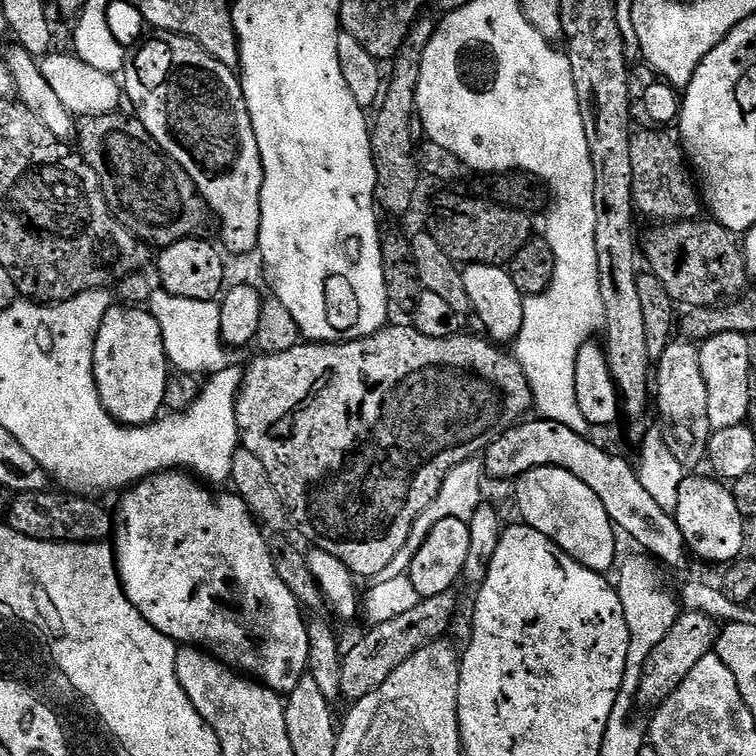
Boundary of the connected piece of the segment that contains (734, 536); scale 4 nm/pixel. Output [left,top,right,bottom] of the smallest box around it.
[674,474,746,566]

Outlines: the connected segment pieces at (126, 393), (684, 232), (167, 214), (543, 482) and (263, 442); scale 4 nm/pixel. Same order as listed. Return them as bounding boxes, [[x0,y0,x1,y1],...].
[[94,304,170,426],[642,218,750,309],[74,115,214,249],[514,468,617,574],[236,326,533,578]]

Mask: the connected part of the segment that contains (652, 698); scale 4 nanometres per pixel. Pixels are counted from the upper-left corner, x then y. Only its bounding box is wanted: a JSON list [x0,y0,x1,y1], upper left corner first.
[636,611,718,710]

